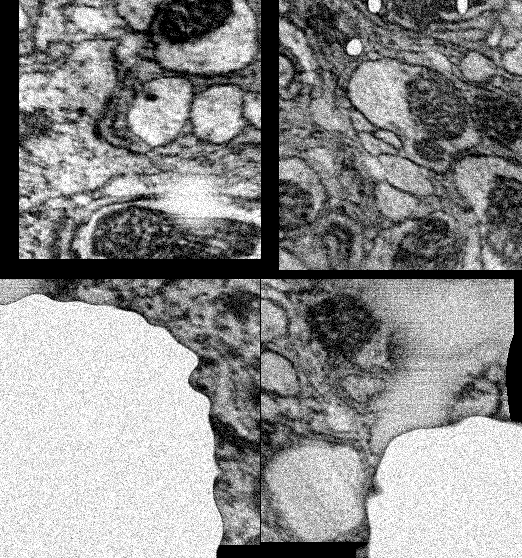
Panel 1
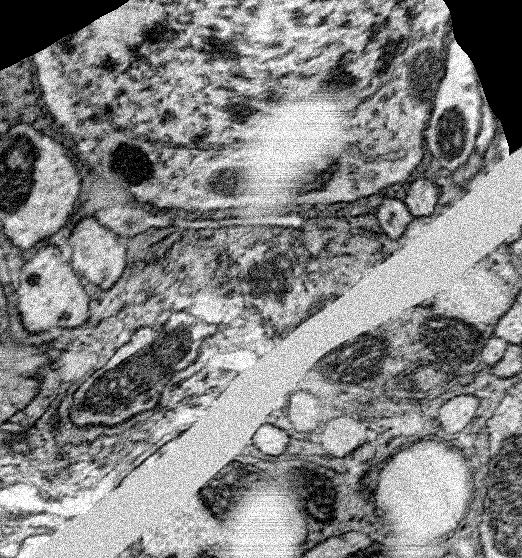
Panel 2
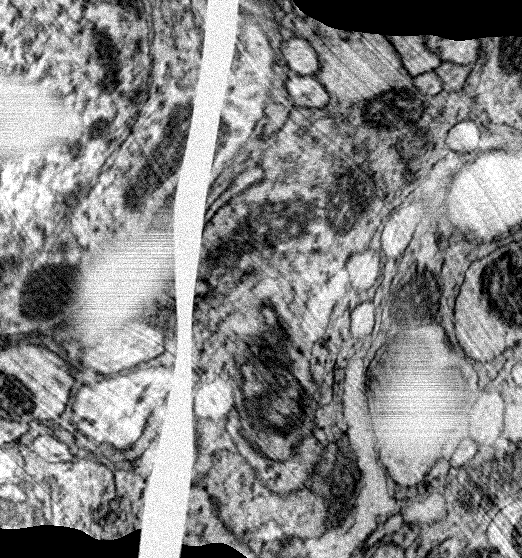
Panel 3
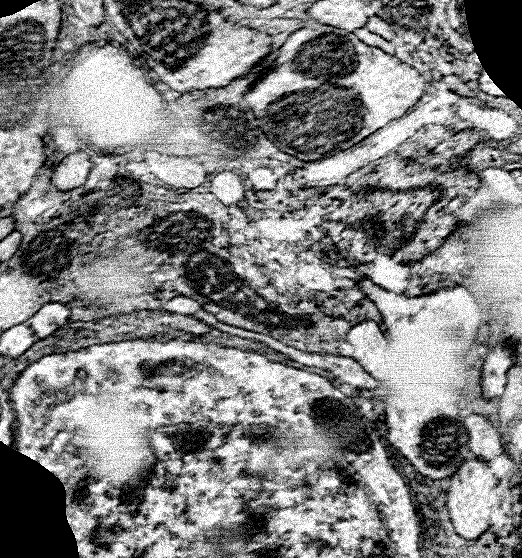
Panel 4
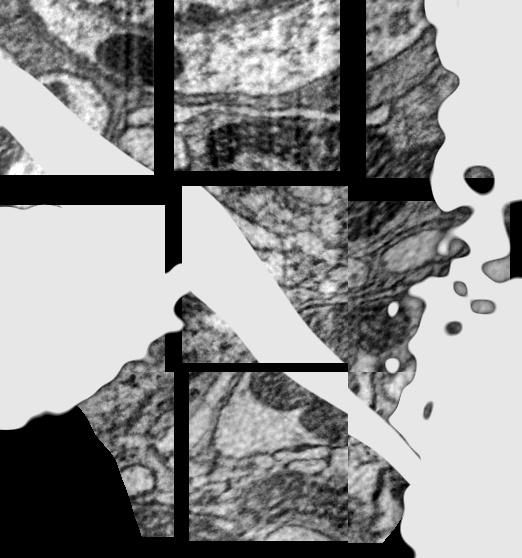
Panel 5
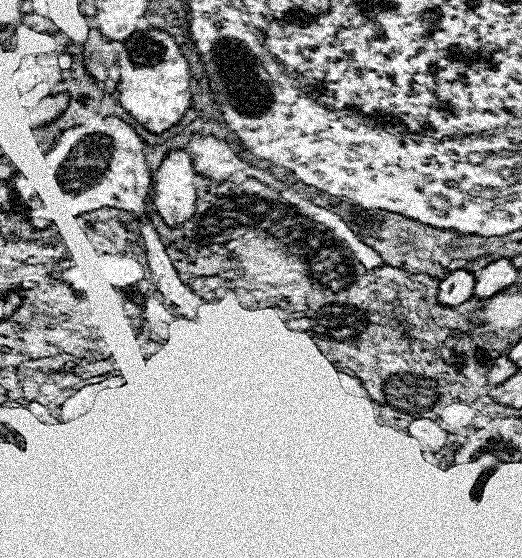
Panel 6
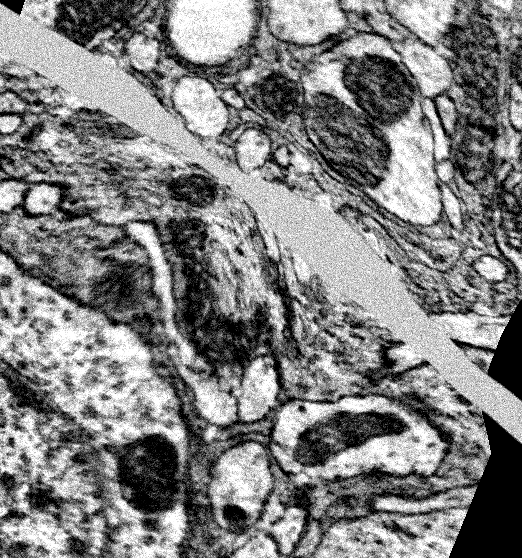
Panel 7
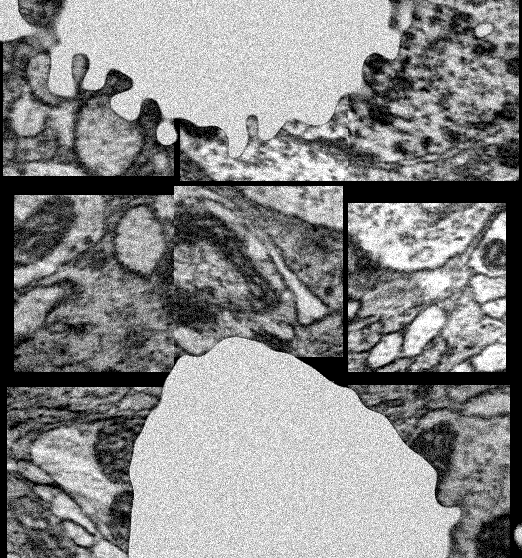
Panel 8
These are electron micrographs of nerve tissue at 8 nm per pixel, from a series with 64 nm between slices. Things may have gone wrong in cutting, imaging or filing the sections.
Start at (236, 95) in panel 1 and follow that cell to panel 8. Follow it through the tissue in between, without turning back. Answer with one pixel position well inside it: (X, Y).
(138, 237)

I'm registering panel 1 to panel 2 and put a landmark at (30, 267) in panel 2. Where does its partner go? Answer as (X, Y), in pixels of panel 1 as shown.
(153, 86)

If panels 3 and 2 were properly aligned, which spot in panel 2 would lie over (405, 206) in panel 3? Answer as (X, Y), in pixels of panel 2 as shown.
(365, 425)

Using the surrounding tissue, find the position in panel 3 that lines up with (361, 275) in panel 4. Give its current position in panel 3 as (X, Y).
(230, 370)

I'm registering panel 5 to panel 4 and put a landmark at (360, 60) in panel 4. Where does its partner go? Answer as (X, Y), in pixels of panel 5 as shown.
(304, 427)

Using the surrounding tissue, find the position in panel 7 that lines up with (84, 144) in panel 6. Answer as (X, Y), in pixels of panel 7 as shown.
(314, 460)

